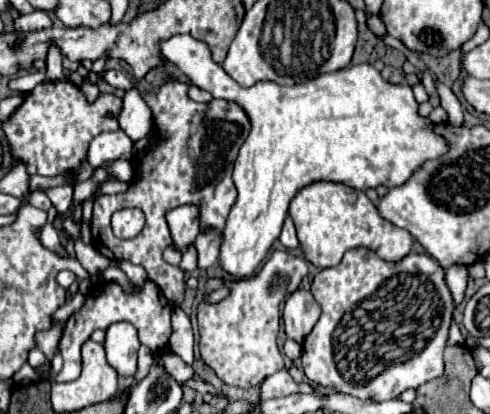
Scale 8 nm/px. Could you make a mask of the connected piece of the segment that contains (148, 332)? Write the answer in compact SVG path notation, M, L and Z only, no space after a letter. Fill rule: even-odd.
M143 275L143 289L135 295L125 293L117 283L113 281L103 281L91 287L91 291L85 297L83 307L73 313L67 321L63 339L61 339L61 357L63 357L63 369L55 375L57 383L65 383L65 381L73 381L81 375L81 343L85 343L91 333L95 329L107 329L109 325L117 323L117 321L129 321L137 327L139 331L139 339L143 345L147 345L151 351L163 351L169 343L169 335L171 335L171 303L165 299L165 295L161 295L159 287L155 283L151 283L147 279L147 275Z

